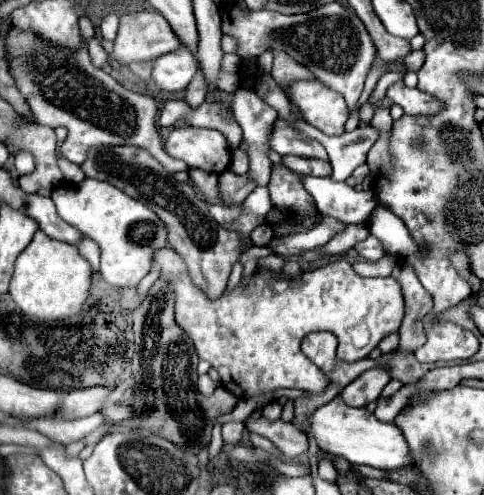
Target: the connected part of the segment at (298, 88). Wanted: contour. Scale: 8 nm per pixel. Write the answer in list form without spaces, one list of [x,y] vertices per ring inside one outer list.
[[[294,81],[286,87],[286,95],[302,117],[322,133],[344,133],[348,105],[336,91],[320,85],[320,81]]]

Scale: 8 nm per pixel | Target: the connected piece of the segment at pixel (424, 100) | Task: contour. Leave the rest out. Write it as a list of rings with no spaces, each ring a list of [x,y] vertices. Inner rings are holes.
[[[396,83],[386,93],[406,115],[436,115],[444,109],[444,103],[420,89],[408,89],[404,83]]]

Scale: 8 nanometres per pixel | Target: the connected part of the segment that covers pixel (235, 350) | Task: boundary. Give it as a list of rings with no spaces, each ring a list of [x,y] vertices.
[[[156,249],[152,265],[160,267],[160,279],[172,287],[178,327],[190,335],[198,357],[220,373],[222,385],[238,399],[278,387],[320,393],[328,379],[300,351],[300,343],[308,333],[334,333],[338,339],[338,359],[352,363],[368,357],[382,337],[398,331],[404,317],[404,299],[396,279],[360,277],[344,259],[306,271],[300,277],[278,277],[268,269],[256,269],[246,285],[238,283],[234,289],[224,289],[218,299],[208,299],[192,283],[184,259],[174,249]]]

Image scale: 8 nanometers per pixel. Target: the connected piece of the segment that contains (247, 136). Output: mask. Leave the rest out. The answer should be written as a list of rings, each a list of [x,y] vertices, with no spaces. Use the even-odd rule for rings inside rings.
[[[244,87],[234,93],[231,110],[236,123],[242,127],[242,136],[248,145],[250,175],[258,185],[268,185],[272,171],[272,161],[268,157],[270,135],[278,113],[256,95],[248,97],[247,93]]]

